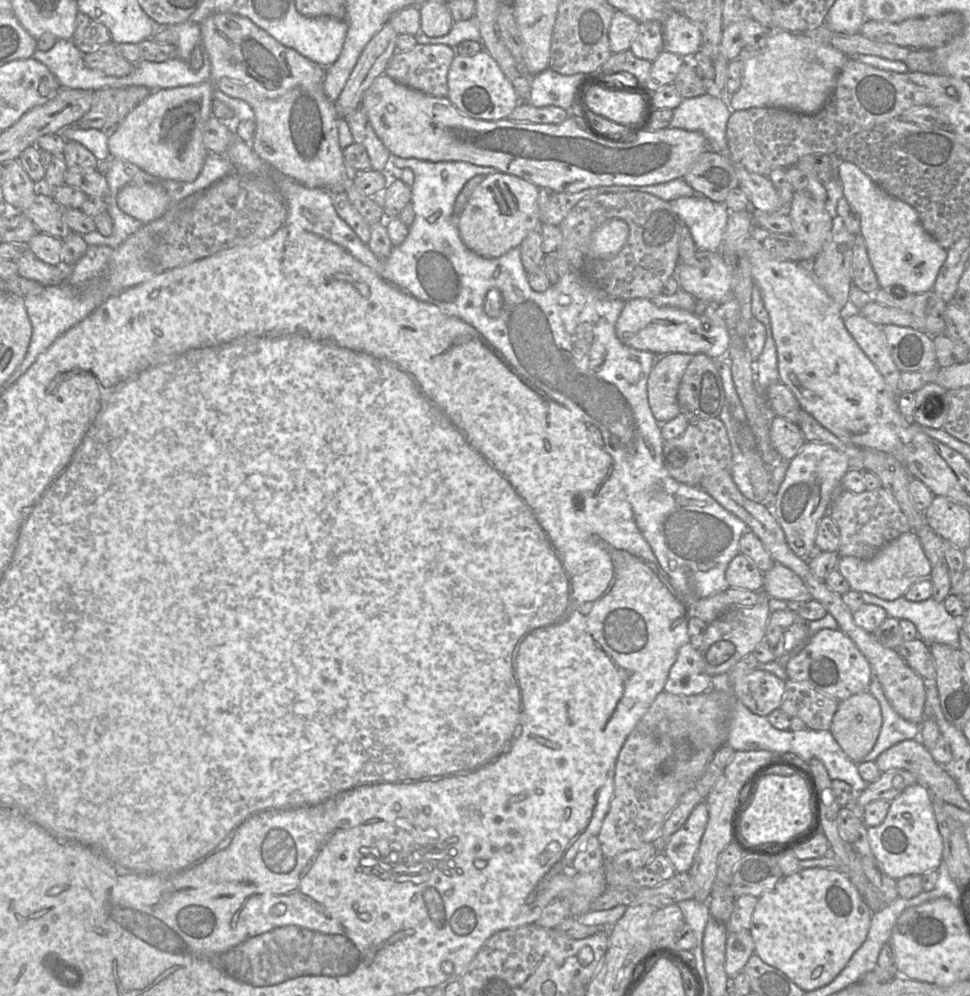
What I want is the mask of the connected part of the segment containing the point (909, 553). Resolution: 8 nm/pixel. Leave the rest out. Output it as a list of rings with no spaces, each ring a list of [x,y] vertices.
[[[909,531],[884,545],[871,559],[839,556],[838,571],[848,581],[851,590],[871,593],[884,600],[896,600],[921,579],[929,579],[932,565],[924,553],[918,535]]]

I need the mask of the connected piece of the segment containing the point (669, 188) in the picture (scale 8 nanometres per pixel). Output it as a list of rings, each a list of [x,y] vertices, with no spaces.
[[[678,178],[663,184],[651,186],[600,186],[593,190],[599,190],[602,193],[625,193],[625,192],[643,192],[660,198],[663,201],[671,202],[680,197],[692,197],[699,195],[691,188],[683,178]]]

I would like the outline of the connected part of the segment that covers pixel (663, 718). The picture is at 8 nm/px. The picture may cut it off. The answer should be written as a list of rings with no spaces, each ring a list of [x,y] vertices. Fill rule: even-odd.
[[[709,689],[697,695],[660,692],[626,738],[614,770],[614,793],[597,834],[606,860],[626,850],[653,842],[680,798],[694,784],[678,781],[668,769],[682,745],[717,751],[726,744],[730,711],[739,701],[732,692]]]

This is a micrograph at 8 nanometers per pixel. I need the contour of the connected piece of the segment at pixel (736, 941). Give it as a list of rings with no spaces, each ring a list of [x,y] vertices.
[[[749,930],[728,933],[725,970],[729,979],[743,971],[749,958],[755,954],[755,944]]]

